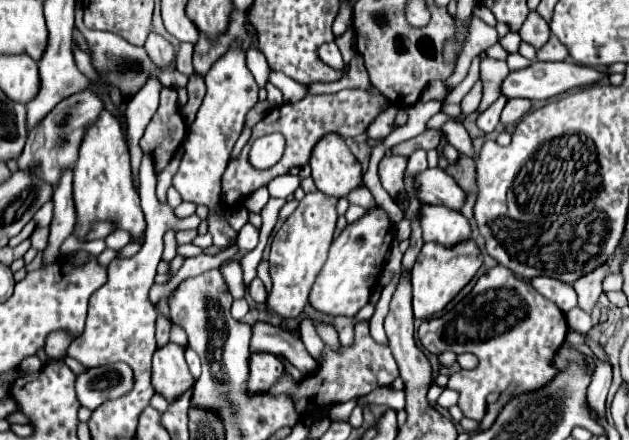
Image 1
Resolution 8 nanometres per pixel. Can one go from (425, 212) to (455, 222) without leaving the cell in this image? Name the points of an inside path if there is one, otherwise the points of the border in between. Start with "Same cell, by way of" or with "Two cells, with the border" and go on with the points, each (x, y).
Same cell, by way of (440, 220)

